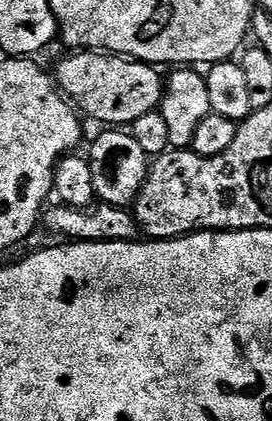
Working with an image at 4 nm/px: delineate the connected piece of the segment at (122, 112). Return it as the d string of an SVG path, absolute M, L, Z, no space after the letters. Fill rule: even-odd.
M78 50L66 54L58 64L56 83L63 96L69 98L83 113L87 112L94 120L99 120L102 126L133 126L136 118L143 114L159 111L164 95L164 78L157 67L144 64L140 60L132 60L124 56L116 56L105 52Z

